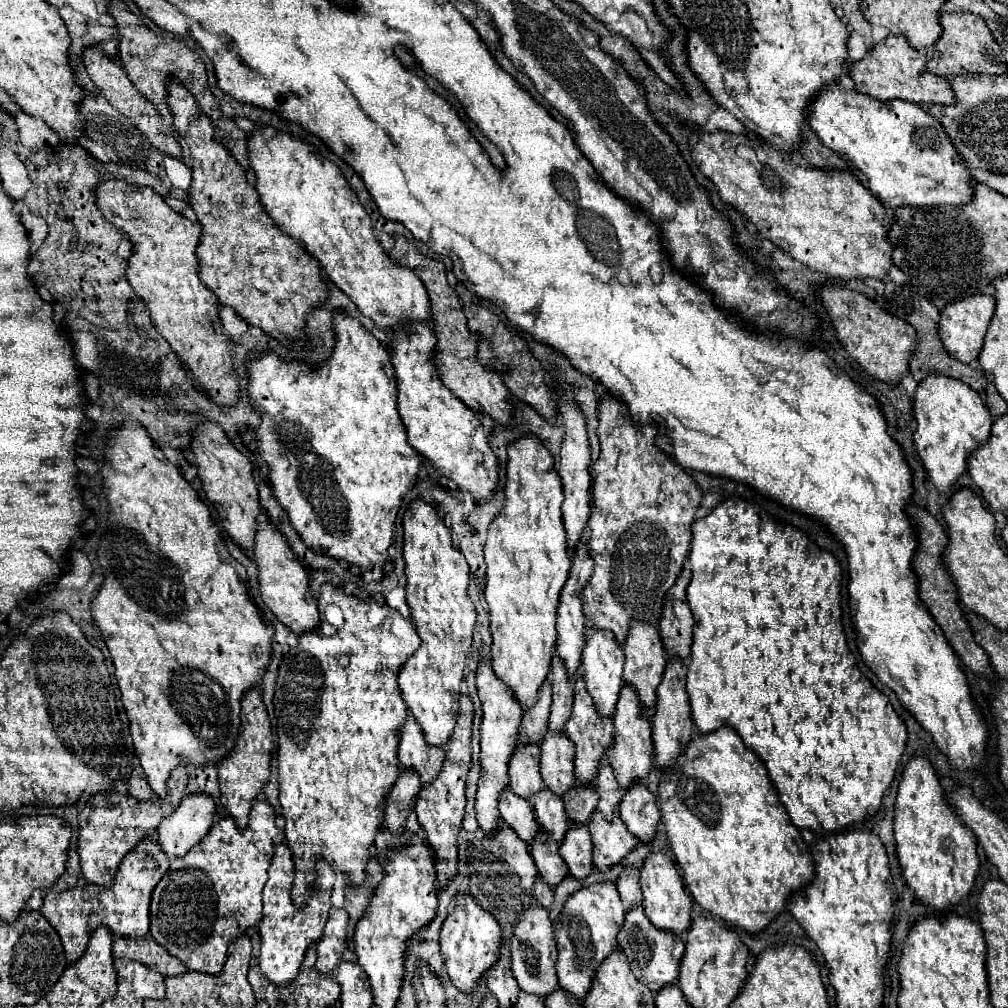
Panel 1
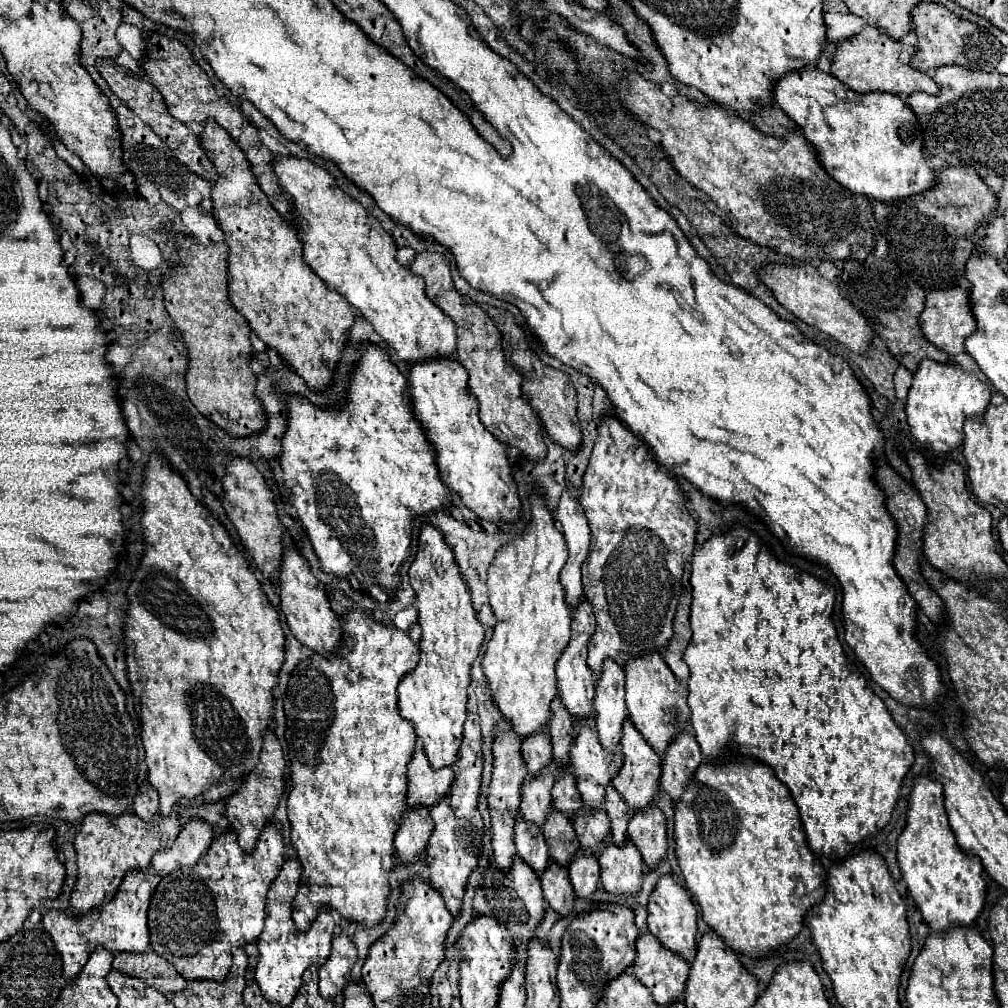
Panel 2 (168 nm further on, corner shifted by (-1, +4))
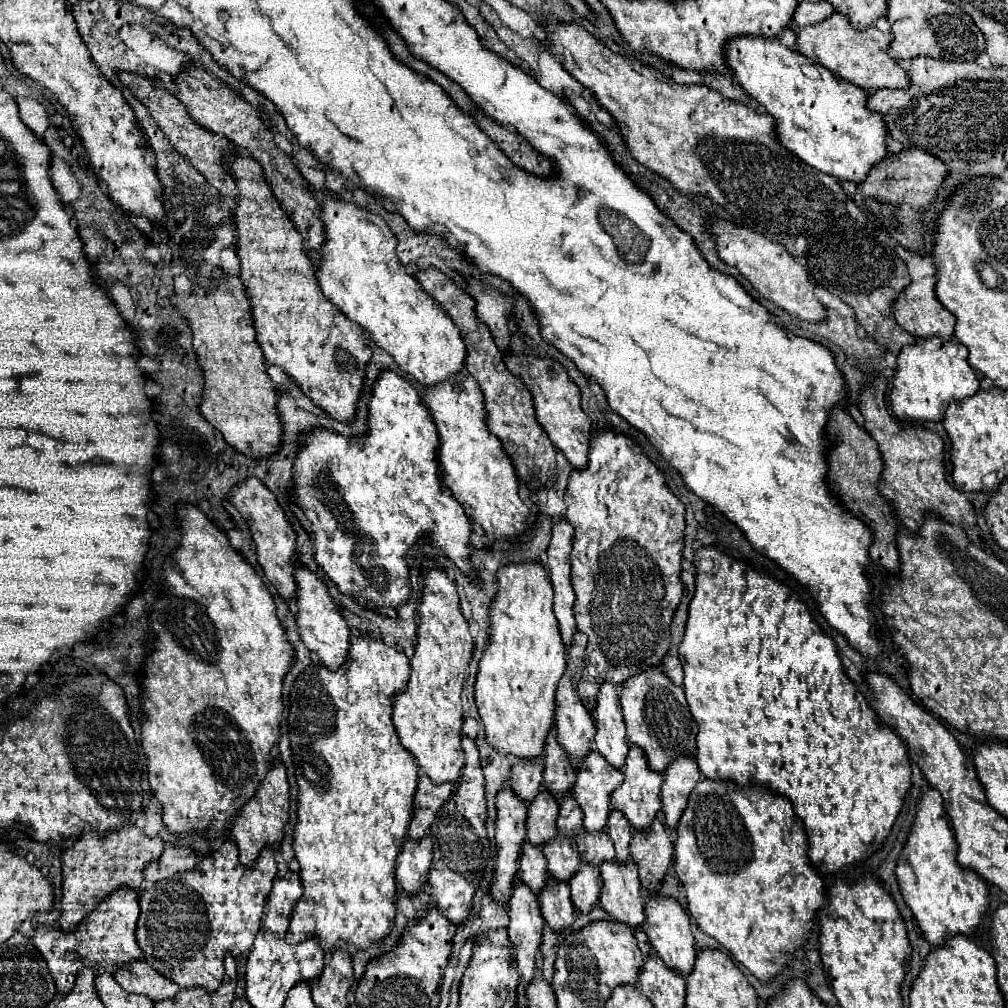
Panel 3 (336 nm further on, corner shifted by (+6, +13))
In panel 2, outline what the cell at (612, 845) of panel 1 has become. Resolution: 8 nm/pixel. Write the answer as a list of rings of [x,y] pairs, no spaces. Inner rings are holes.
[[[627,843],[625,847],[609,845],[599,855],[601,885],[611,895],[637,895],[643,881],[643,863],[637,855],[637,847]]]

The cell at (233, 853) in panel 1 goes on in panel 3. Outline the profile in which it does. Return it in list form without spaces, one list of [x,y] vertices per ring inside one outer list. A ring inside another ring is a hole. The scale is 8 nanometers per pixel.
[[[232,840],[224,842],[220,850],[204,856],[194,870],[176,874],[174,878],[156,882],[154,888],[142,890],[138,896],[140,902],[140,920],[136,928],[138,946],[144,952],[146,962],[158,970],[162,976],[174,980],[180,988],[202,986],[208,992],[214,992],[224,976],[224,956],[226,952],[248,954],[252,942],[260,930],[260,916],[266,904],[266,898],[272,890],[272,880],[276,876],[276,860],[270,848],[264,848],[252,868],[238,864],[238,850]]]

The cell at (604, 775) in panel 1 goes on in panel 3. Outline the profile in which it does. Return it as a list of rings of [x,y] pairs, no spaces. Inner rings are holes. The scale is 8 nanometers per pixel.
[[[612,810],[610,818],[608,818],[608,834],[610,834],[612,842],[614,842],[618,862],[624,862],[630,856],[630,848],[628,848],[630,830],[632,830],[632,826],[630,826],[630,822],[626,822],[626,816]]]

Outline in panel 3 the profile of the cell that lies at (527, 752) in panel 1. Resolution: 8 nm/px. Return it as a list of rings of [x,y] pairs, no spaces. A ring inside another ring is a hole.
[[[542,782],[538,798],[528,806],[526,840],[534,846],[542,846],[544,842],[552,840],[558,834],[556,816],[558,816],[558,800],[554,800],[550,790],[546,790],[546,784]]]

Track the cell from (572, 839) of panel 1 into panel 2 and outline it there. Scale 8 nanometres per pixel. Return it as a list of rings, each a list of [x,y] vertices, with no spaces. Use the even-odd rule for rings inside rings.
[[[581,851],[581,855],[575,857],[573,865],[569,865],[569,877],[571,877],[571,883],[573,883],[577,897],[591,899],[591,895],[597,891],[597,885],[601,879],[597,857],[585,855]]]

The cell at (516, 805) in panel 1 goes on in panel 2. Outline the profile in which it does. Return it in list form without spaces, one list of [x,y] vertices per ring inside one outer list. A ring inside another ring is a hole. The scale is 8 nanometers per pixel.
[[[517,823],[515,831],[517,857],[525,861],[537,875],[541,875],[549,865],[549,851],[539,827],[529,827],[529,823]]]

